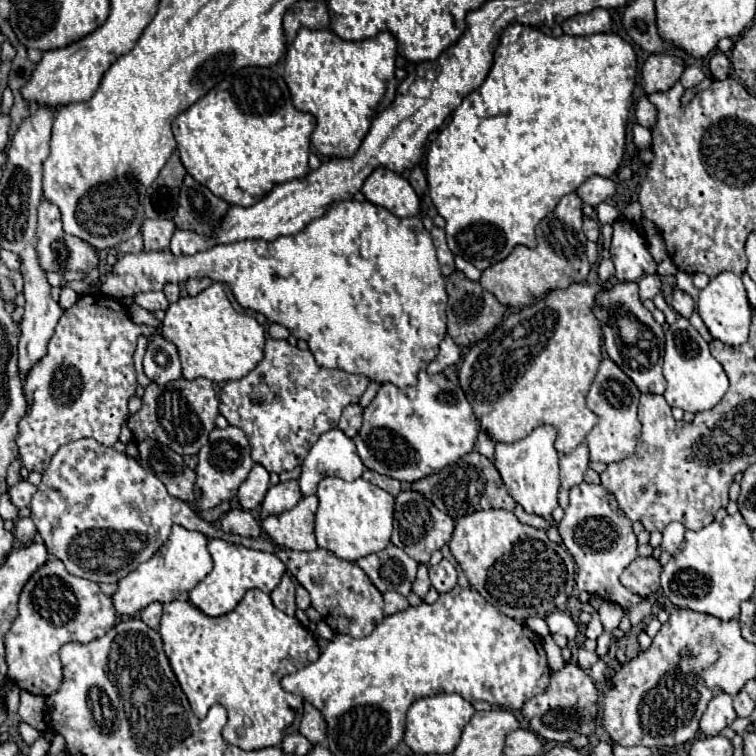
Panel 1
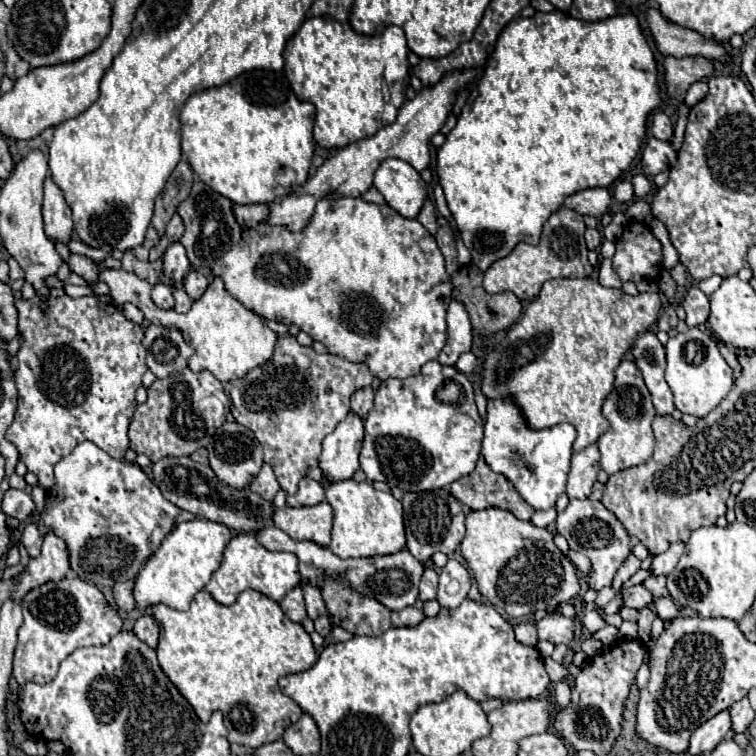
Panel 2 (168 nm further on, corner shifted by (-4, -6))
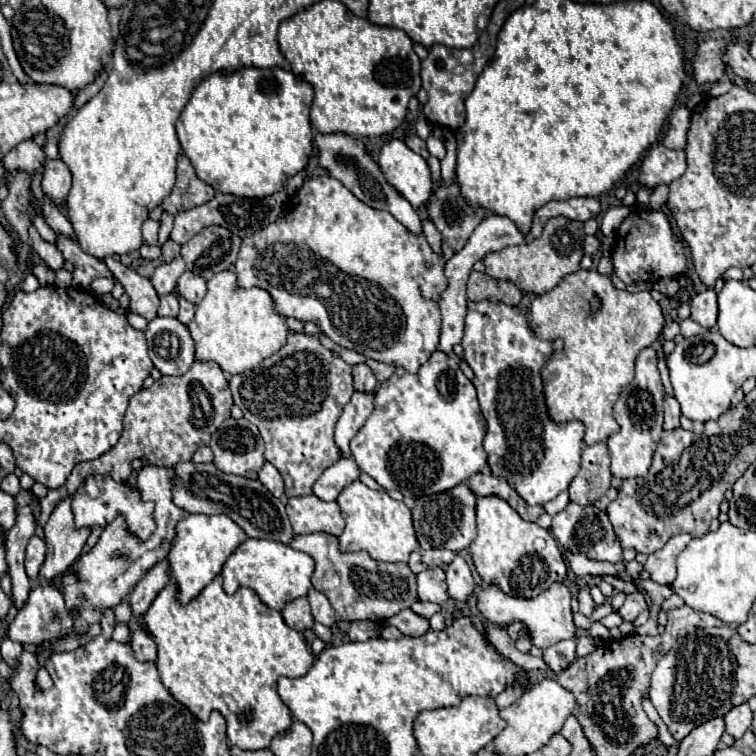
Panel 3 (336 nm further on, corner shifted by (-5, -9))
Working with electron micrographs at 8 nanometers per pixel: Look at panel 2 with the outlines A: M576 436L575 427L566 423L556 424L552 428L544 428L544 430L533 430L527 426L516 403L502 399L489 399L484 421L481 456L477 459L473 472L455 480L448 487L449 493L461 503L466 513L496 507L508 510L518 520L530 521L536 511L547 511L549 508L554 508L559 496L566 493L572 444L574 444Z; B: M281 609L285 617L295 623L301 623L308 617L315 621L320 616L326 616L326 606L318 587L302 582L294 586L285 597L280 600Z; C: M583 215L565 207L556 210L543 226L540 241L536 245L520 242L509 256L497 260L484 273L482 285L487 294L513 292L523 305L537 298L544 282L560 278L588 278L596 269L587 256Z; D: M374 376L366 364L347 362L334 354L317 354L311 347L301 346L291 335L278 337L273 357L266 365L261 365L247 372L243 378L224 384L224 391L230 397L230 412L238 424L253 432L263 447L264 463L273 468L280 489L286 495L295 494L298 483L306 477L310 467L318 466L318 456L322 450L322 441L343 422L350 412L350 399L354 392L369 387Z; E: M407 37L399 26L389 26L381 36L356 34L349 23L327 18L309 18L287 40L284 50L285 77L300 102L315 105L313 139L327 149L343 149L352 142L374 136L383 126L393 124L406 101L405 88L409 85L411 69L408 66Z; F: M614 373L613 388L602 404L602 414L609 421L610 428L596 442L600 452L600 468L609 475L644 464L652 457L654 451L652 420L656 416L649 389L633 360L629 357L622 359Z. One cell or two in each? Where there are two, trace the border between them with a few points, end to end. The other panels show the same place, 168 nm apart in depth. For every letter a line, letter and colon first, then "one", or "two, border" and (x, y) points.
A: two, border (480, 456), (492, 469), (502, 473), (520, 497), (535, 511)
B: two, border (301, 584), (303, 603), (307, 616)
C: one
D: one
E: one
F: one

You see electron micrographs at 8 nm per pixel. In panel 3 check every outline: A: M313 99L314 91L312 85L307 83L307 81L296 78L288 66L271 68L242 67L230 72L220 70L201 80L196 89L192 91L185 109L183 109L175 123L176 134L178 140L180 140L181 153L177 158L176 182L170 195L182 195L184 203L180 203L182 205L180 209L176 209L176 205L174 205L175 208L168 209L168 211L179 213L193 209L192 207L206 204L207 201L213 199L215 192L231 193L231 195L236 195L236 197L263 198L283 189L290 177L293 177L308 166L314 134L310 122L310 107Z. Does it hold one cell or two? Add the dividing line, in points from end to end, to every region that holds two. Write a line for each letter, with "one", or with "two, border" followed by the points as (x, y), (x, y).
A: two, border (181, 152), (189, 160), (195, 174), (207, 182), (215, 191)

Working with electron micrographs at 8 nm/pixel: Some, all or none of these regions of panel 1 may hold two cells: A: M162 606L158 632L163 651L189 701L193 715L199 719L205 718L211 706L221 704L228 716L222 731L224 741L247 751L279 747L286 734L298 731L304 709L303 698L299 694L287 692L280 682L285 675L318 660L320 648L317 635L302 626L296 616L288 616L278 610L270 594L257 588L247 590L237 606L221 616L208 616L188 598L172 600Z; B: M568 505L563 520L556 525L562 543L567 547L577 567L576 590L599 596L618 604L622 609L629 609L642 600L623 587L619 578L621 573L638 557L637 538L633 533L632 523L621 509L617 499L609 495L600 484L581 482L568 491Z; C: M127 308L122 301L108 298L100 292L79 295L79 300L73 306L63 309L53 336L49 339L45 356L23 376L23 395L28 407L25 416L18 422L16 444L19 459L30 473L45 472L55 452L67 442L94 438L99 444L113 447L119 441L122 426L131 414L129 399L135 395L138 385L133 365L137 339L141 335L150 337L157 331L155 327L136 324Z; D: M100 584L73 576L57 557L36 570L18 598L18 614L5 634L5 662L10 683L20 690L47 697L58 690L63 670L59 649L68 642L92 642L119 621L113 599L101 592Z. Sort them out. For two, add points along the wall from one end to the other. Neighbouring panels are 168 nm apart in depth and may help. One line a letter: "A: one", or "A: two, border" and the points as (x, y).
A: one
B: one
C: one
D: one

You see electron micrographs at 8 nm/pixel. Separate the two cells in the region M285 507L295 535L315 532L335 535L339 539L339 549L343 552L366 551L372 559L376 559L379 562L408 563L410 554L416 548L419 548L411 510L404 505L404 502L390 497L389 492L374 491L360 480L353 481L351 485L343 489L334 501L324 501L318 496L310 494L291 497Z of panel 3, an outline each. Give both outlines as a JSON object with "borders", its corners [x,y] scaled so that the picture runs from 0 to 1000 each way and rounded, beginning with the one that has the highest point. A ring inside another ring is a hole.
{"borders":[[[[467,636],[456,647],[447,653],[444,659],[451,679],[455,683],[458,696],[452,706],[446,710],[448,713],[448,726],[454,730],[484,729],[492,739],[501,743],[530,743],[540,745],[542,733],[554,725],[553,713],[546,693],[544,675],[534,668],[534,664],[525,663],[516,657],[515,651],[495,649],[479,636]]],[[[415,653],[399,655],[385,657],[377,671],[390,708],[429,704],[446,712],[458,696],[444,661],[429,663]]]]}

